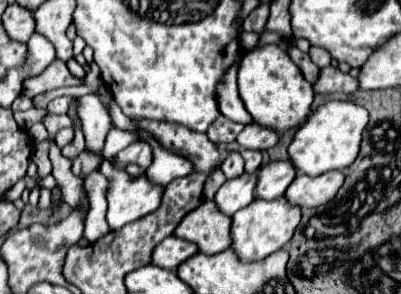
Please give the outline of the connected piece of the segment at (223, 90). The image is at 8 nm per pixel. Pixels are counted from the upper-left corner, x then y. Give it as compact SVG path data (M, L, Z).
M231 67L231 71L227 71L227 79L219 83L215 95L219 95L221 115L225 115L227 119L235 123L243 123L243 125L249 125L253 121L237 95L237 67Z

